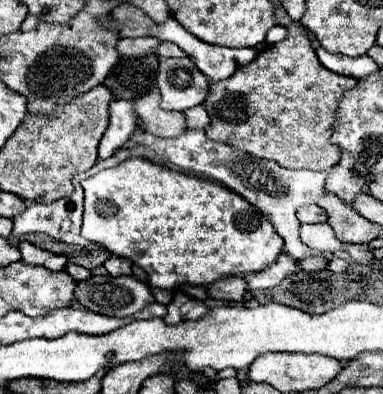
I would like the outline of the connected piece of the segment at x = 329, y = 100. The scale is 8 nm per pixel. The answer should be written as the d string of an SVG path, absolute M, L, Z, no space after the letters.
M294 24L288 28L288 36L260 52L250 64L238 68L236 74L224 82L214 82L206 98L206 110L210 116L210 126L206 128L206 136L216 142L224 142L234 146L250 156L274 160L284 168L306 168L306 170L326 170L332 168L342 152L338 146L330 142L332 136L332 122L338 110L338 102L342 100L344 92L358 84L356 78L340 76L336 72L326 70L316 52L310 48L310 40L302 26Z

